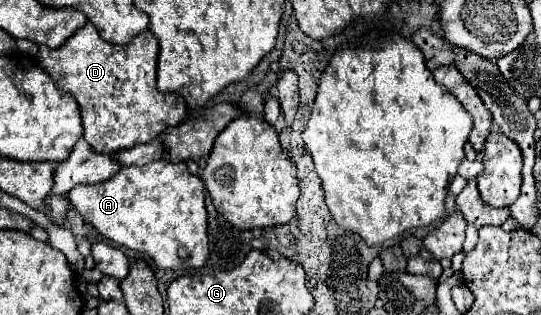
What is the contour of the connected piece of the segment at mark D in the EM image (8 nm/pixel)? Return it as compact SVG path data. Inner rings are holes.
M85 23L75 35L71 35L59 49L39 47L37 63L51 75L51 79L57 83L61 91L69 91L81 109L83 117L83 139L89 143L89 147L97 153L115 153L119 149L127 149L137 143L149 143L159 133L163 133L167 127L179 125L187 115L187 103L183 97L177 97L175 93L161 93L155 85L155 65L157 65L157 49L155 37L151 31L139 33L131 43L127 45L113 45L103 41L97 35L97 29L93 23Z

